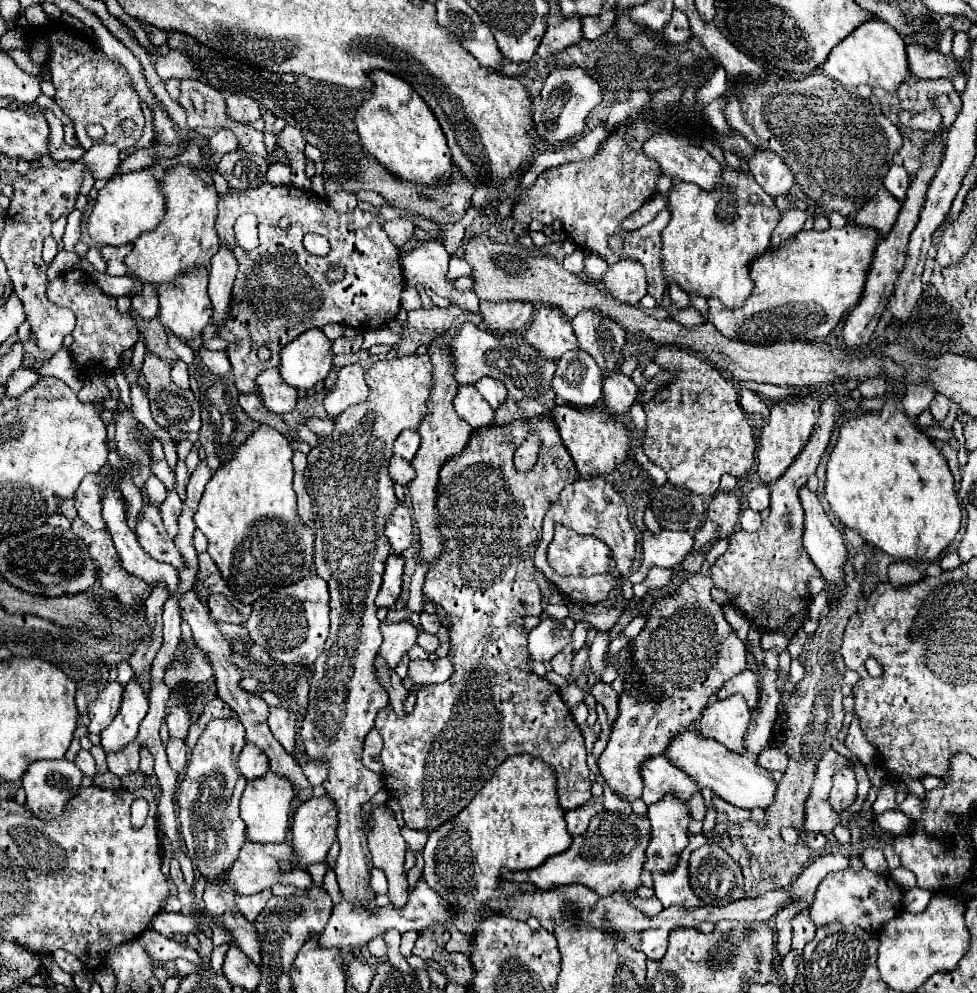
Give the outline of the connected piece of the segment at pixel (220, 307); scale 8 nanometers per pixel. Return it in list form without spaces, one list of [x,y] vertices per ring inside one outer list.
[[[221,245],[219,251],[213,255],[209,269],[209,297],[213,303],[213,319],[219,323],[227,317],[231,305],[231,287],[235,273],[237,259],[229,247]]]

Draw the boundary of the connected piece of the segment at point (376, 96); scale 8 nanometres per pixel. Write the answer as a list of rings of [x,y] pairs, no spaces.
[[[373,69],[369,75],[373,91],[355,113],[355,125],[363,147],[367,147],[367,151],[399,179],[421,185],[449,183],[453,167],[451,153],[441,125],[423,97],[415,93],[415,89],[407,81],[395,77],[393,73]]]

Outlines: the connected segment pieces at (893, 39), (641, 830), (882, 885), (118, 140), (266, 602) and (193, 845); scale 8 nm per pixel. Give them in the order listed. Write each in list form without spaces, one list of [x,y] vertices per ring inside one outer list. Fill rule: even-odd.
[[[871,19],[855,29],[847,39],[843,39],[829,55],[827,63],[823,63],[823,73],[843,85],[871,85],[881,87],[889,93],[895,93],[899,85],[911,77],[909,61],[905,53],[905,43],[899,33],[881,19]]]
[[[601,811],[599,815],[595,815],[595,819],[591,819],[589,829],[573,839],[567,851],[549,857],[541,867],[529,871],[503,869],[501,875],[511,883],[533,883],[541,891],[551,891],[575,883],[593,889],[601,897],[607,897],[615,891],[635,891],[641,887],[639,873],[643,869],[643,855],[649,841],[651,825],[647,817],[639,817],[635,813],[625,817],[617,811]]]
[[[867,869],[855,873],[855,871],[839,871],[827,875],[811,903],[809,917],[815,923],[815,927],[823,927],[827,923],[843,923],[843,925],[857,925],[869,933],[879,933],[887,921],[891,921],[897,913],[901,913],[901,889],[887,877],[887,875],[875,875]]]
[[[47,23],[43,39],[49,43],[47,61],[45,67],[51,73],[51,81],[57,89],[55,103],[61,107],[61,111],[73,121],[79,145],[87,151],[93,143],[111,143],[119,149],[133,147],[139,141],[139,135],[143,135],[145,117],[139,107],[139,95],[135,95],[135,89],[131,87],[131,77],[123,67],[107,55],[103,55],[101,47],[95,45],[93,39],[85,39],[75,29],[67,29],[67,25],[55,25]],[[123,121],[133,121],[135,129],[129,137],[123,135]],[[87,123],[99,123],[105,127],[105,139],[91,141],[85,133]]]
[[[317,575],[271,591],[263,599],[253,603],[253,613],[245,623],[249,637],[263,645],[273,659],[283,663],[315,663],[323,653],[323,645],[329,637],[329,591],[327,583]]]
[[[235,713],[227,719],[209,721],[191,753],[187,771],[177,785],[177,817],[185,841],[185,853],[199,875],[207,881],[221,881],[247,841],[247,825],[239,817],[239,799],[247,779],[237,769],[237,757],[245,747],[245,741],[245,727]]]

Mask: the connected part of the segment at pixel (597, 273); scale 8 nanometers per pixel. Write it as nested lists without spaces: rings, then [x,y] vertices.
[[[585,253],[585,271],[591,279],[595,281],[601,281],[603,273],[607,271],[607,261],[601,259],[601,255],[595,255],[595,253]]]

